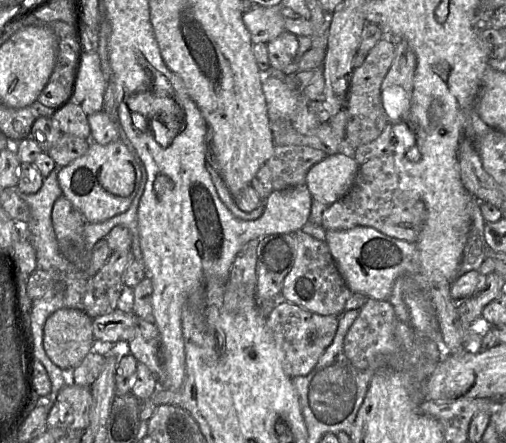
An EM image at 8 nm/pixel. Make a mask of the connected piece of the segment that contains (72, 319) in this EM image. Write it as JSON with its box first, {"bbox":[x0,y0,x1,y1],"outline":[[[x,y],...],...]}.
{"bbox":[43,308,93,371],"outline":[[[62,308],[48,317],[43,330],[43,346],[51,359],[64,371],[72,371],[90,352],[93,319],[84,311]]]}

